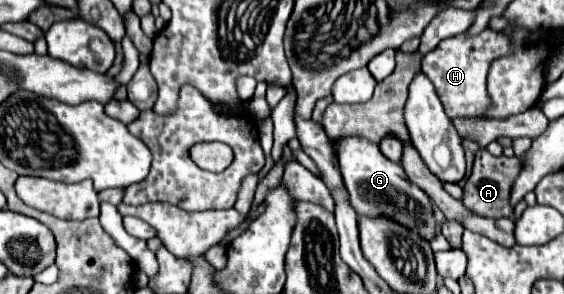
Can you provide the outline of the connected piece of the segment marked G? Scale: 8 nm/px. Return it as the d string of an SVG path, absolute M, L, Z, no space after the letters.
M359 136L339 138L337 156L339 156L339 164L341 164L341 176L343 176L345 188L349 192L349 202L359 216L393 218L395 222L401 222L407 230L421 234L421 238L425 238L427 242L431 242L435 238L437 224L433 218L431 198L419 186L415 186L407 180L401 164L387 160L379 152L377 144L369 142L367 138L359 138Z

